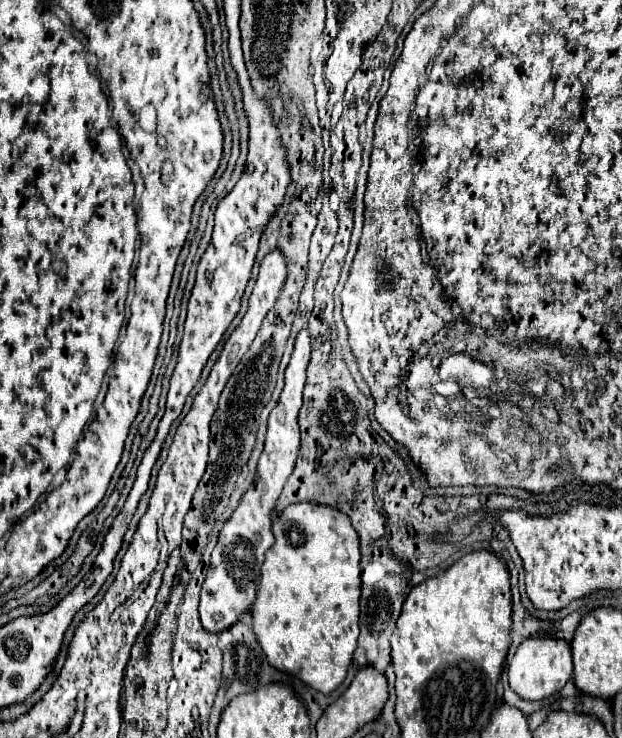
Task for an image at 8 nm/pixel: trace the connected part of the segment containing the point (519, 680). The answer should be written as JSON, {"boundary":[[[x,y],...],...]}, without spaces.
{"boundary":[[[529,638],[521,642],[513,660],[509,662],[509,686],[519,698],[525,698],[525,700],[545,700],[553,696],[565,686],[571,674],[573,674],[571,648],[563,640]]]}

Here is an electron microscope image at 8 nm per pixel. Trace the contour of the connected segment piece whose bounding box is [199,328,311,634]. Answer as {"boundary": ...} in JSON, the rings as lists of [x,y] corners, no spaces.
{"boundary":[[[303,328],[295,340],[295,350],[291,354],[289,366],[285,370],[285,388],[281,392],[281,398],[277,406],[273,408],[269,416],[267,426],[267,438],[265,448],[259,458],[259,472],[257,480],[251,484],[251,488],[245,492],[241,504],[233,512],[233,516],[225,522],[225,526],[219,532],[219,542],[211,554],[211,564],[207,570],[207,578],[201,588],[201,602],[199,602],[199,614],[201,624],[209,632],[223,632],[231,628],[241,614],[249,612],[251,604],[255,602],[257,594],[257,580],[261,576],[261,566],[265,560],[265,550],[273,544],[273,532],[271,532],[271,512],[275,510],[275,502],[287,482],[287,478],[293,472],[295,458],[299,454],[299,424],[297,414],[301,410],[301,396],[305,386],[305,372],[309,364],[311,344],[309,344],[309,330]]]}

